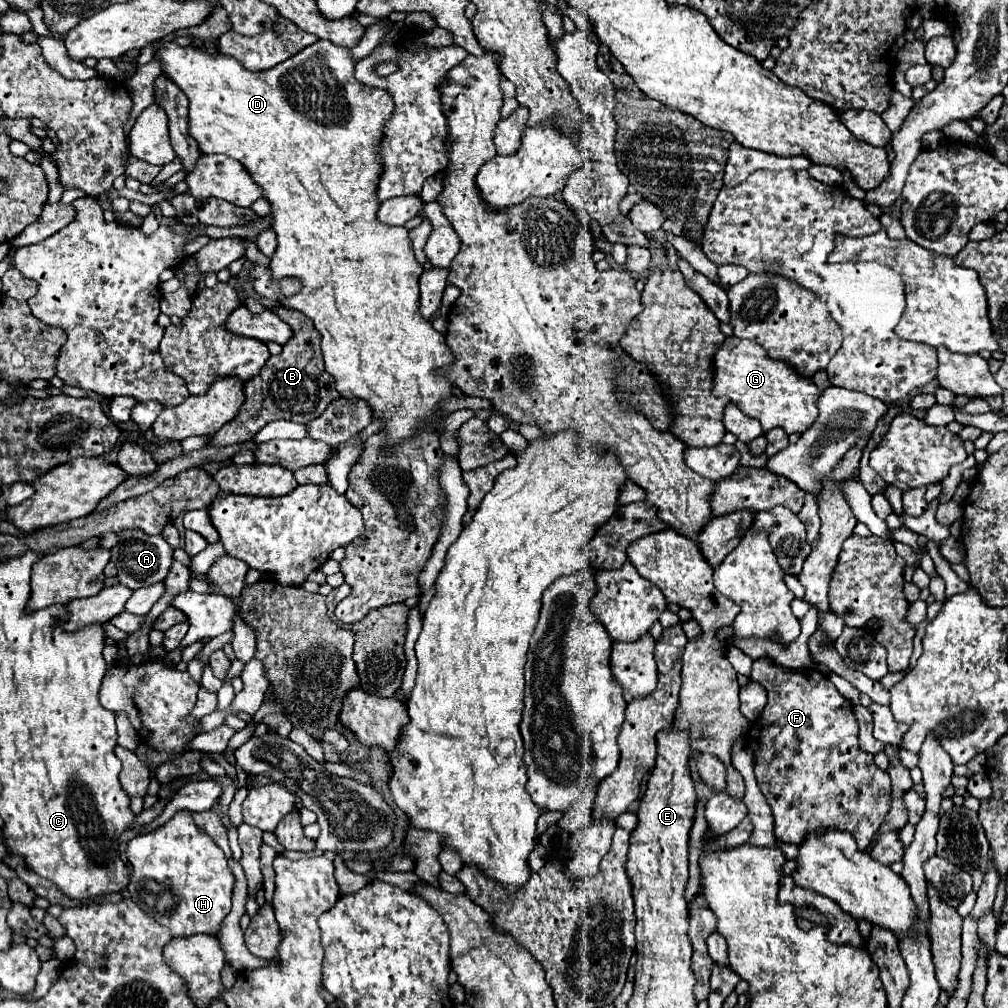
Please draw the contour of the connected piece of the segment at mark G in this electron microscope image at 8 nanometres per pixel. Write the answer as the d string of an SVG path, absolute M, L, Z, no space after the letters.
M734 335L726 337L726 341L716 349L716 353L712 357L712 377L714 377L712 395L716 393L716 397L728 397L738 409L742 409L742 413L758 419L762 423L764 433L772 427L782 427L782 429L786 429L788 435L796 433L796 431L802 433L816 419L816 393L820 393L820 391L816 389L812 379L804 381L804 377L796 377L796 371L790 365L784 365L782 361L772 361L764 353L764 349L754 341L742 341Z

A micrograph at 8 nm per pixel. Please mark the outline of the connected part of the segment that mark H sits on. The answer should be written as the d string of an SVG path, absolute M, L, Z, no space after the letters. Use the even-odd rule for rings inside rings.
M180 809L166 825L158 827L152 833L130 839L126 855L128 863L132 865L132 879L128 883L128 891L132 899L140 903L140 909L144 909L146 915L168 927L174 937L192 937L196 933L218 935L222 921L230 913L234 875L228 869L222 849L206 833L200 833L200 829L196 829L190 811Z

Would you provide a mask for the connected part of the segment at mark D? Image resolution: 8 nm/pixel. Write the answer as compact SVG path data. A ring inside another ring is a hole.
M320 39L314 45L304 47L300 53L296 53L294 57L290 57L288 61L268 69L268 71L248 71L242 69L242 65L238 61L232 61L228 57L222 55L206 55L202 53L202 47L192 49L192 47L180 47L176 43L160 43L158 45L158 53L162 59L162 71L186 93L186 97L190 99L190 135L198 141L200 151L202 153L222 153L228 155L232 159L238 159L250 173L250 177L264 189L264 197L272 203L272 229L278 235L278 247L272 255L272 275L276 279L282 277L300 277L304 289L296 295L290 297L284 305L296 311L302 311L304 315L310 317L310 321L314 323L314 327L318 329L318 333L322 335L322 353L324 353L324 363L328 367L328 373L336 379L336 389L340 391L340 395L348 397L348 399L364 399L372 411L376 419L386 419L384 431L388 433L386 445L392 447L396 441L410 437L416 427L420 427L420 421L428 419L436 409L438 403L446 397L450 397L450 381L444 381L444 377L440 377L436 373L438 367L444 367L446 363L452 361L452 353L444 341L444 335L432 329L432 323L422 319L418 315L418 277L422 275L422 265L416 263L414 253L410 249L410 239L408 239L408 229L406 227L388 227L388 225L380 225L376 221L376 209L380 207L380 201L376 201L376 177L380 175L380 161L376 161L376 145L380 143L380 127L384 127L384 121L390 117L394 103L392 103L392 95L384 89L376 89L370 85L360 83L354 77L354 67L356 61L350 55L348 47L342 45L334 45L332 41Z

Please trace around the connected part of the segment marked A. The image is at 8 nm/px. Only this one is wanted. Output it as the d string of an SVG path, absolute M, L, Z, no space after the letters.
M122 529L116 535L120 541L110 549L110 563L118 567L120 585L126 585L130 589L150 587L154 583L160 583L168 575L172 563L172 547L164 541L164 537L148 535L142 529Z

